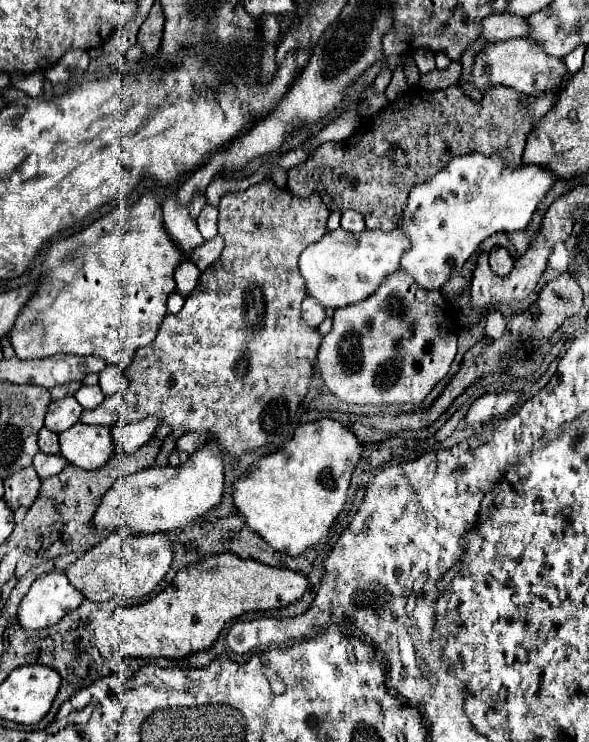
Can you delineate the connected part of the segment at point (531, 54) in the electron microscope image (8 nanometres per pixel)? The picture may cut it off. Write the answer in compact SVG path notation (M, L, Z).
M514 38L496 44L486 44L484 50L474 56L470 82L480 92L486 92L494 84L494 86L516 88L516 92L520 94L540 96L540 92L556 92L560 88L564 74L566 66L560 58L540 52L540 48L532 48L532 44L528 44L526 38Z

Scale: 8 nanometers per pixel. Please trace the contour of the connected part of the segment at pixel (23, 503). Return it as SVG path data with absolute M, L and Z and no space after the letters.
M32 466L22 468L4 480L4 500L16 512L18 508L30 508L40 492L40 476Z

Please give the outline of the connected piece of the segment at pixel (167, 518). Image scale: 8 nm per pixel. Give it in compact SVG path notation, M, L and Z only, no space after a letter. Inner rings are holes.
M200 448L196 450L190 460L178 468L174 466L152 466L146 470L140 470L128 478L124 478L122 482L118 482L98 504L96 514L92 516L92 526L100 528L100 530L112 530L112 528L126 528L136 532L136 534L154 534L154 532L174 532L174 530L182 530L186 526L190 526L192 522L196 522L198 518L202 518L208 510L212 510L214 506L220 504L222 500L222 492L224 492L224 464L222 464L222 456L218 448ZM152 510L160 512L160 516L152 516Z

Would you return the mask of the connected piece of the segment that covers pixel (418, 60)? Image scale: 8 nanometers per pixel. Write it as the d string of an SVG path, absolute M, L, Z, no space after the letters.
M418 49L413 58L421 75L427 74L436 68L435 56L430 51Z

